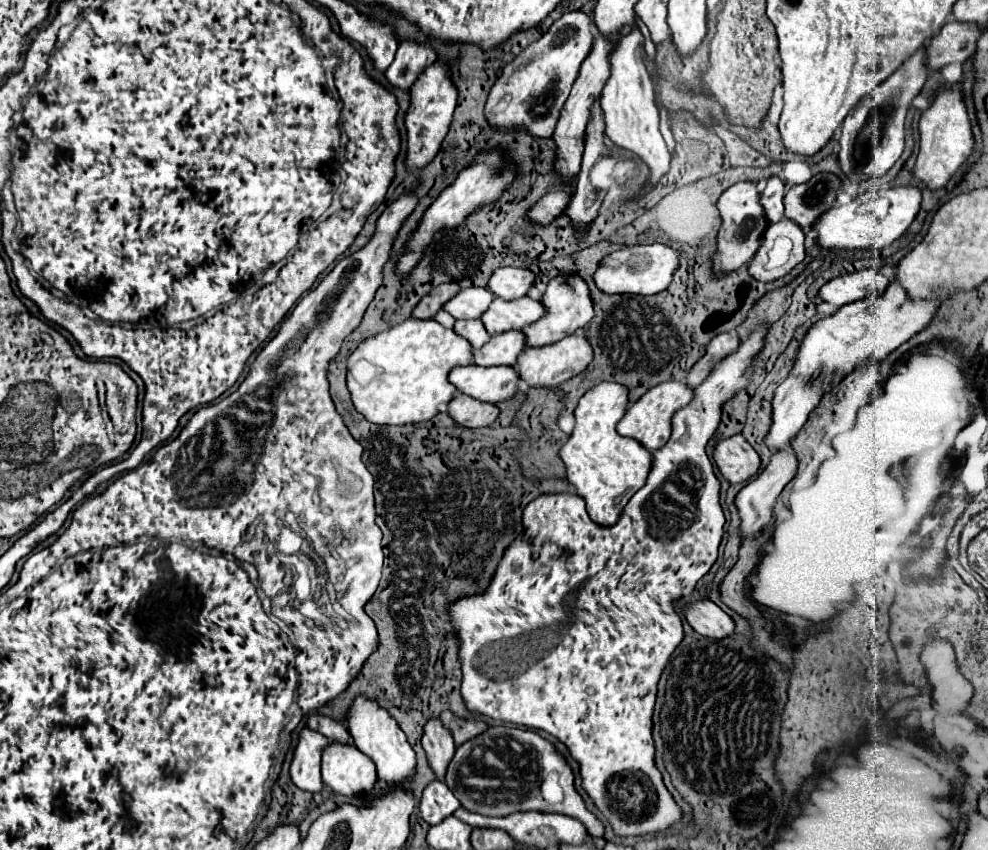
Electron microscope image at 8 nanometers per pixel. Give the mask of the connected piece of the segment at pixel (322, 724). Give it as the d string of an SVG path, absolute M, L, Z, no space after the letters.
M311 715L307 719L307 727L313 729L313 731L319 731L323 733L329 741L339 741L339 743L351 743L351 737L345 729L343 723L331 719L331 717L325 717L325 715Z

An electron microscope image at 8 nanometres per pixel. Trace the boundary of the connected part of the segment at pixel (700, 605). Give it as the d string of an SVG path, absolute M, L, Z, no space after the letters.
M701 599L701 601L693 601L693 603L685 605L683 615L685 615L687 623L699 635L709 637L709 639L727 637L735 629L733 619L719 605L715 605L709 599Z

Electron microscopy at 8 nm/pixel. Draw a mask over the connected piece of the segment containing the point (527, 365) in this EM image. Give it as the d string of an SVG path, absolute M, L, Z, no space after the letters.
M569 335L569 337L565 337L553 345L547 345L547 347L539 347L539 349L525 347L521 351L521 357L517 357L515 369L517 369L517 375L529 387L551 389L551 387L559 387L561 383L579 375L591 363L591 359L593 359L593 349L591 349L589 341L583 335Z

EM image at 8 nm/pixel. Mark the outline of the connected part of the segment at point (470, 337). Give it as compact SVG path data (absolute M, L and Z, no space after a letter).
M475 319L475 321L455 321L453 331L457 335L465 337L475 349L483 347L485 341L489 341L489 333L485 331L485 327L483 327L483 323L479 319Z

